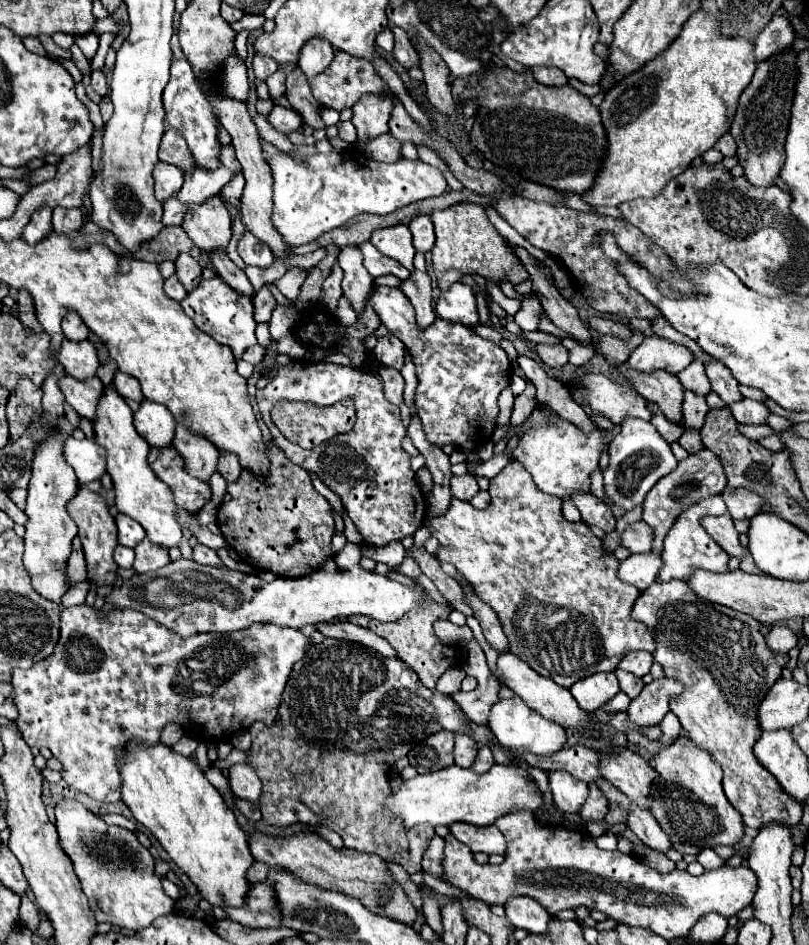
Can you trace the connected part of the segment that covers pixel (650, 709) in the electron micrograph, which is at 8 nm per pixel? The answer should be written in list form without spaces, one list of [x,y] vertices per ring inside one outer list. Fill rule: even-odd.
[[[661,677],[645,685],[641,695],[629,703],[629,709],[625,713],[629,721],[639,729],[657,725],[669,711],[671,695],[679,695],[679,683],[675,683],[673,679]]]

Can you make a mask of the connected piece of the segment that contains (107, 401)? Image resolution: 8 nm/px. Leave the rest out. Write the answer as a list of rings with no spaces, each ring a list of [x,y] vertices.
[[[107,387],[107,395],[103,395],[103,399],[99,403],[99,415],[95,419],[95,441],[107,449],[107,471],[111,473],[113,483],[115,483],[115,505],[117,505],[117,509],[121,513],[133,517],[135,521],[139,521],[143,525],[149,541],[155,541],[155,543],[159,543],[163,547],[169,547],[169,549],[179,547],[179,543],[183,539],[183,527],[177,521],[177,511],[179,509],[177,509],[173,491],[151,469],[149,459],[147,459],[149,443],[135,431],[135,427],[133,427],[133,411],[123,401],[123,397],[111,387]]]

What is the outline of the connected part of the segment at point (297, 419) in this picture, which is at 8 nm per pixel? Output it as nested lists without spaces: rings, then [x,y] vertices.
[[[347,399],[331,407],[307,407],[303,403],[279,403],[279,407],[275,407],[273,411],[273,421],[279,427],[279,431],[283,431],[293,443],[299,443],[301,447],[309,449],[331,439],[333,435],[351,431],[355,423],[355,409],[351,407],[351,401]]]

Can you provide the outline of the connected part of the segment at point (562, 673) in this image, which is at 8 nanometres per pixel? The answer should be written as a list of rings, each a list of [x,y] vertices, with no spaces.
[[[511,461],[491,479],[489,495],[491,503],[485,511],[451,499],[445,515],[429,519],[429,529],[441,543],[437,559],[453,563],[475,587],[477,597],[499,615],[511,643],[511,653],[519,655],[531,669],[561,687],[571,687],[579,679],[599,671],[615,671],[629,651],[643,649],[653,653],[655,643],[649,629],[629,617],[629,607],[635,605],[641,591],[619,583],[619,561],[613,553],[603,553],[601,539],[597,539],[585,523],[571,523],[561,515],[559,497],[537,489],[531,473],[519,461]]]

